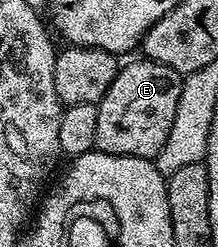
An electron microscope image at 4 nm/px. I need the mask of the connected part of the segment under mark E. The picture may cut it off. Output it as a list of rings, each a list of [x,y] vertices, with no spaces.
[[[138,58],[129,65],[118,67],[115,82],[97,105],[99,126],[95,129],[96,151],[116,156],[138,156],[144,160],[155,158],[171,134],[175,110],[179,106],[182,73],[171,70],[154,60]]]

